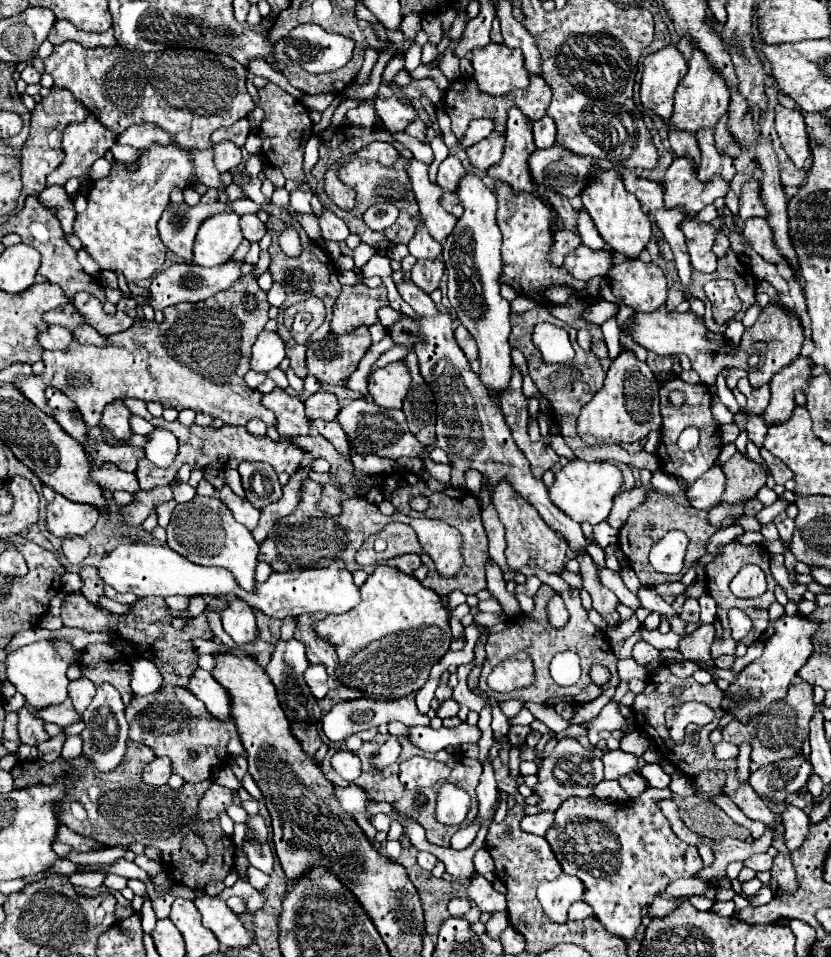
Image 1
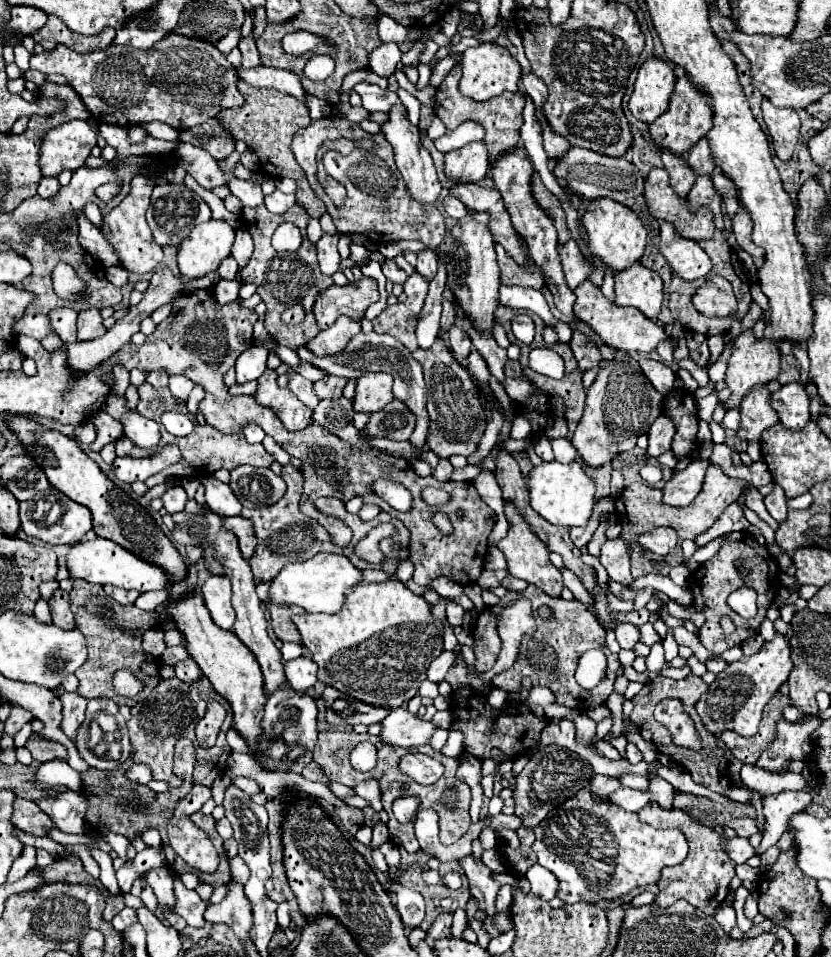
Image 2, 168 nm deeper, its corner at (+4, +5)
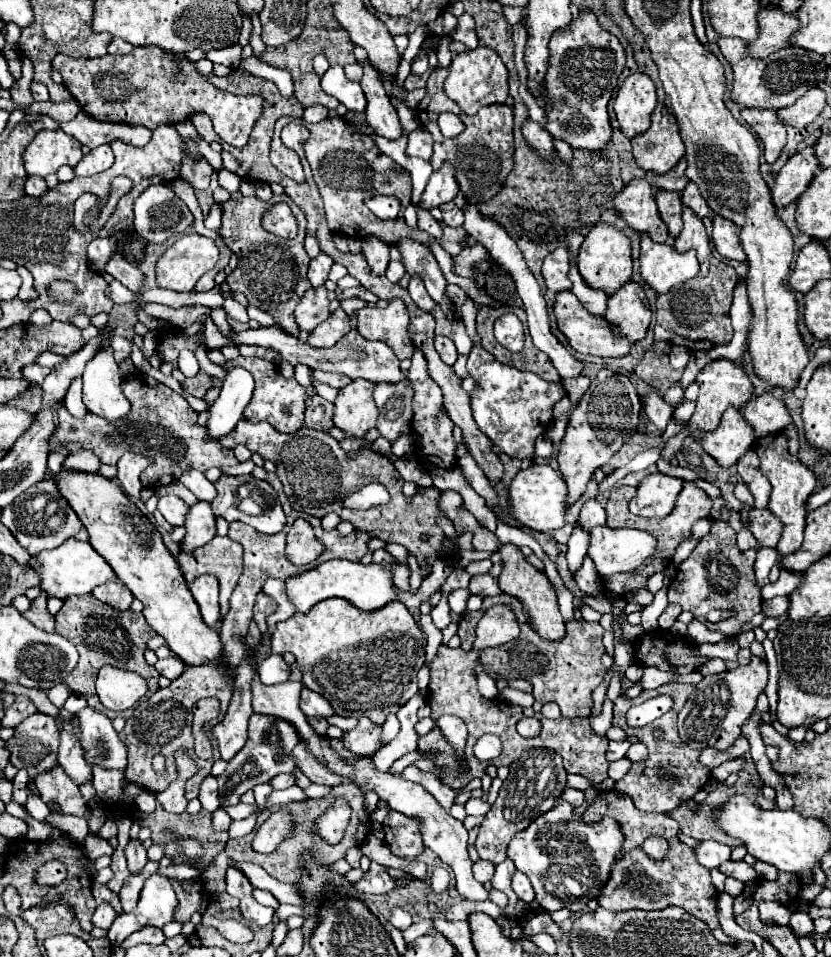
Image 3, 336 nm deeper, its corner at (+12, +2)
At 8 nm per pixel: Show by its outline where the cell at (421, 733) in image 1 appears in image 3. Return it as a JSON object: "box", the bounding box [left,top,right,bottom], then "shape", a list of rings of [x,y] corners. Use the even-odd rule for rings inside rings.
{"box":[340,718,382,754],"shape":[[[360,718],[358,726],[352,730],[344,730],[340,740],[342,746],[354,754],[374,754],[378,750],[378,738],[380,738],[382,728],[374,726],[374,722],[370,722],[368,718]]]}

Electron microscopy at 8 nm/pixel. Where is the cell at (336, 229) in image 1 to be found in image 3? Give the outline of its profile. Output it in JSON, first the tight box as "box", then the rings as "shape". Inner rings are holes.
{"box":[308,254,334,288],"shape":[[[320,254],[318,258],[310,260],[310,268],[308,268],[308,280],[312,284],[312,288],[324,286],[324,282],[328,280],[328,272],[330,266],[334,264],[334,260],[330,260],[328,254]]]}

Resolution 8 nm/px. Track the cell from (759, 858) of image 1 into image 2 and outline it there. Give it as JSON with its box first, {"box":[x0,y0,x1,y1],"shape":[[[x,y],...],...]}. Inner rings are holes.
{"box":[728,837,756,863],"shape":[[[736,837],[736,839],[730,839],[728,843],[728,855],[734,859],[734,863],[746,863],[750,857],[756,855],[756,851],[752,849],[748,839]]]}

